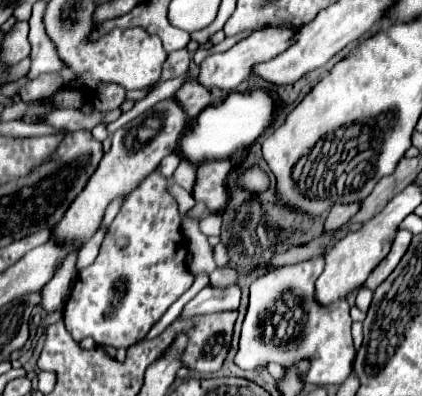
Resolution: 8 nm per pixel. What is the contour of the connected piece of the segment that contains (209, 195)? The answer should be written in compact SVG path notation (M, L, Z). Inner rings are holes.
M207 161L197 167L197 185L193 197L205 201L211 213L219 211L227 203L225 179L229 169L229 161Z

